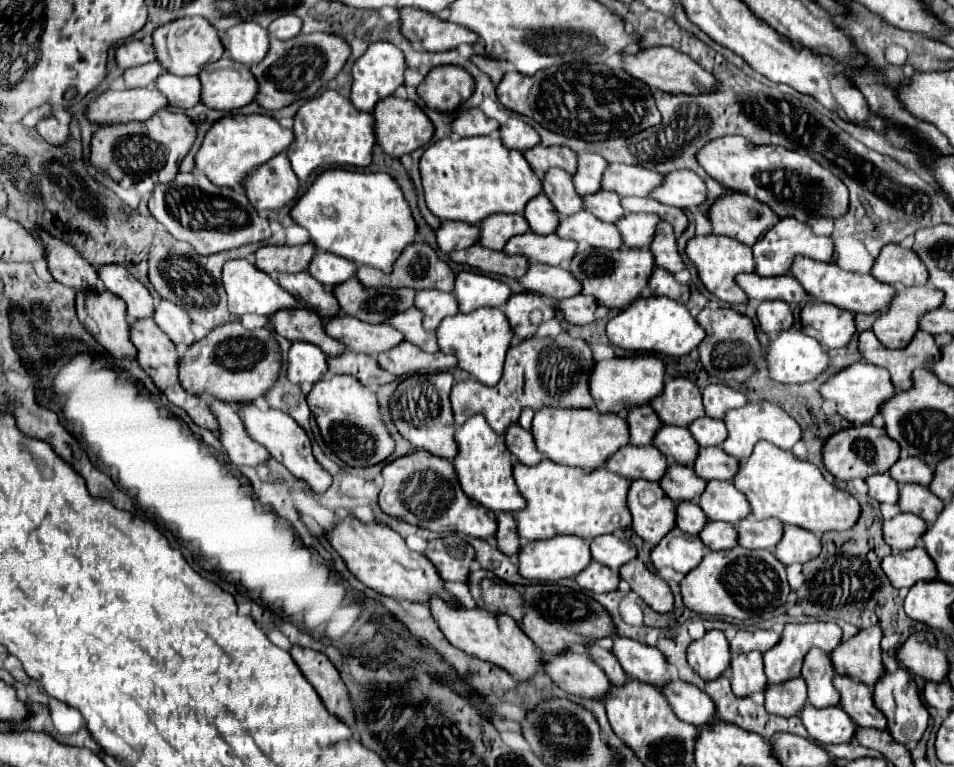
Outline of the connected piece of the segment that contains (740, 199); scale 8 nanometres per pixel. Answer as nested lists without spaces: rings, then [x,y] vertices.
[[[731,192],[719,196],[707,212],[713,234],[731,236],[747,246],[753,246],[775,222],[777,214],[757,198],[743,192]]]

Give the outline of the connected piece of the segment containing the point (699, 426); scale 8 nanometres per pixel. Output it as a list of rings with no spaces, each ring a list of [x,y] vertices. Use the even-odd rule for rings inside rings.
[[[703,416],[703,418],[695,418],[689,426],[687,426],[693,434],[693,438],[699,442],[699,446],[719,446],[723,442],[723,438],[727,436],[727,428],[721,420]]]

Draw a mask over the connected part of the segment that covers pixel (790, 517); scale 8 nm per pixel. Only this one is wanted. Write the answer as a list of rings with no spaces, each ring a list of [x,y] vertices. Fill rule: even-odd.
[[[757,442],[751,456],[741,462],[733,484],[747,496],[751,516],[779,518],[783,524],[793,524],[815,534],[829,530],[847,530],[859,518],[859,502],[837,486],[829,484],[815,464],[795,458],[791,452],[779,450],[769,442]]]

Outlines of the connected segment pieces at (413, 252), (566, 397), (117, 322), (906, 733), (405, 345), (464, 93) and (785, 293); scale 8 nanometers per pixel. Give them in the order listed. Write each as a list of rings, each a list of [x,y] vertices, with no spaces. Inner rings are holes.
[[[413,242],[413,244],[409,244],[409,246],[401,252],[401,256],[395,260],[391,274],[383,274],[381,270],[367,268],[367,266],[359,266],[355,278],[357,278],[363,286],[393,286],[393,288],[405,286],[405,288],[413,288],[413,290],[433,288],[433,290],[441,290],[441,292],[451,292],[455,274],[453,274],[453,270],[449,268],[449,264],[445,264],[445,262],[435,254],[435,250],[433,250],[429,244]]]
[[[561,332],[555,338],[525,338],[517,346],[507,350],[505,358],[505,368],[499,384],[495,386],[483,386],[479,380],[469,378],[453,386],[451,390],[451,404],[453,404],[453,414],[455,414],[455,426],[461,426],[471,414],[483,414],[489,422],[489,426],[497,434],[505,434],[507,426],[511,422],[517,422],[521,408],[529,406],[533,410],[539,410],[539,406],[563,406],[563,408],[593,408],[591,396],[587,394],[587,370],[591,368],[593,354],[589,346],[581,338],[573,338],[567,332]]]
[[[77,292],[75,308],[79,322],[103,344],[113,356],[135,356],[135,346],[129,340],[129,322],[125,302],[111,292]]]
[[[897,668],[893,674],[891,672],[883,674],[877,680],[877,684],[873,686],[873,702],[885,714],[887,730],[891,732],[895,742],[899,742],[903,746],[915,746],[921,740],[921,736],[927,728],[927,722],[929,722],[929,712],[927,712],[921,696],[917,694],[917,686],[907,670]]]
[[[401,342],[393,346],[391,350],[381,352],[377,360],[379,360],[379,366],[391,372],[393,376],[407,376],[415,372],[439,372],[439,370],[457,366],[455,356],[443,354],[443,352],[429,354],[419,350],[411,342]]]
[[[435,66],[417,86],[417,94],[423,102],[439,112],[457,110],[473,90],[473,78],[461,66]]]
[[[749,272],[749,274],[737,274],[735,282],[747,294],[749,300],[757,302],[783,300],[789,304],[797,304],[805,296],[803,286],[789,274],[759,276],[755,272]]]

